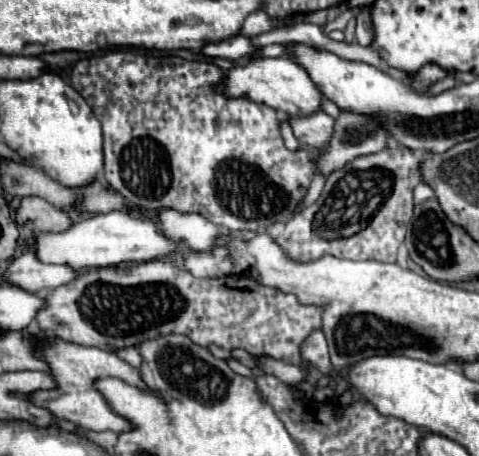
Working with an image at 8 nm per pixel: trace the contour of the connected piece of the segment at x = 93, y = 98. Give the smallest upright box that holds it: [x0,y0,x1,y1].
[69,50,317,230]

